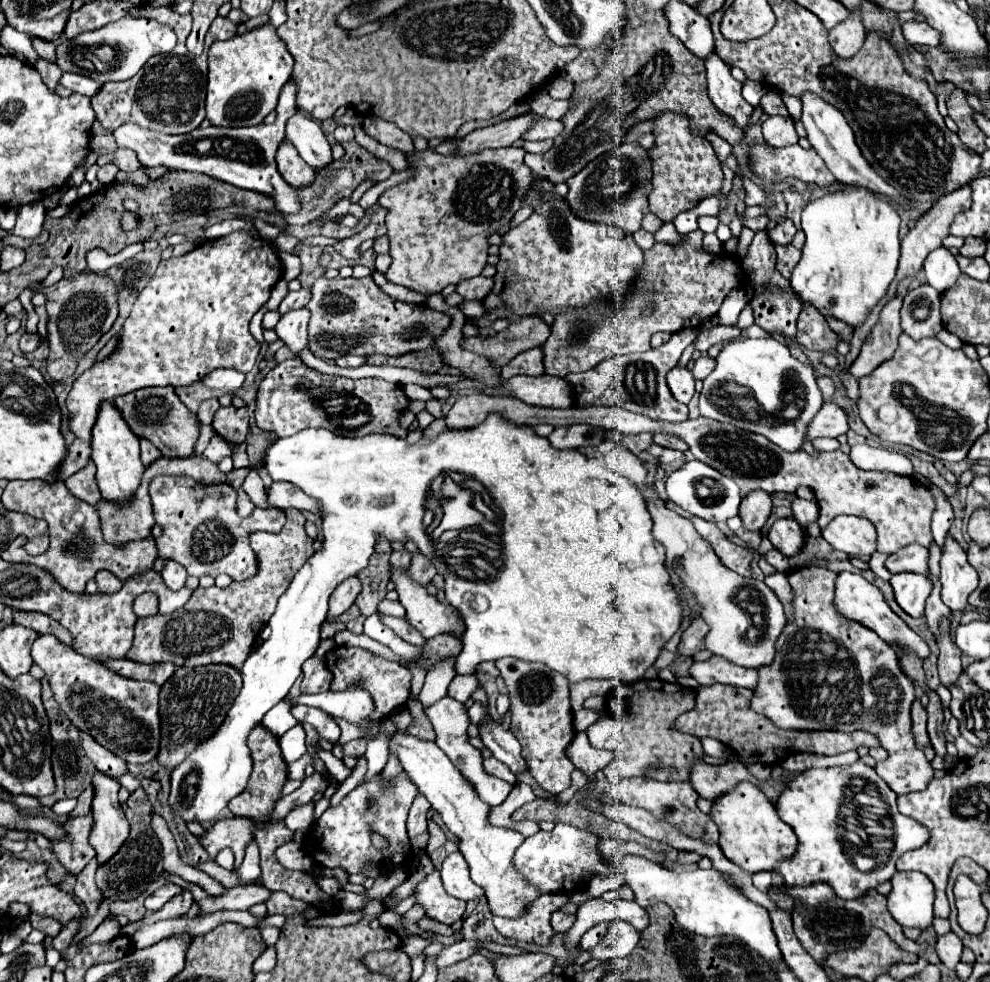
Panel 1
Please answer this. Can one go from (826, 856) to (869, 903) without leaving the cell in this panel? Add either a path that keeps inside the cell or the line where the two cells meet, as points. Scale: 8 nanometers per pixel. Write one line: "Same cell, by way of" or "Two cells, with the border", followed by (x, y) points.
Two cells, with the border (787, 887), (810, 887), (817, 883), (826, 883), (844, 900), (859, 898), (867, 894), (871, 889), (876, 889)

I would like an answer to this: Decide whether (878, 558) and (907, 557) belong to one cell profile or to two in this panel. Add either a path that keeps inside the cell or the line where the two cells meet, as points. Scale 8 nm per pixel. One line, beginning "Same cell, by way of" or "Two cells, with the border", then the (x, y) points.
Two cells, with the border (889, 555), (888, 559), (885, 561), (885, 567), (887, 568), (887, 571), (890, 571), (893, 575)

